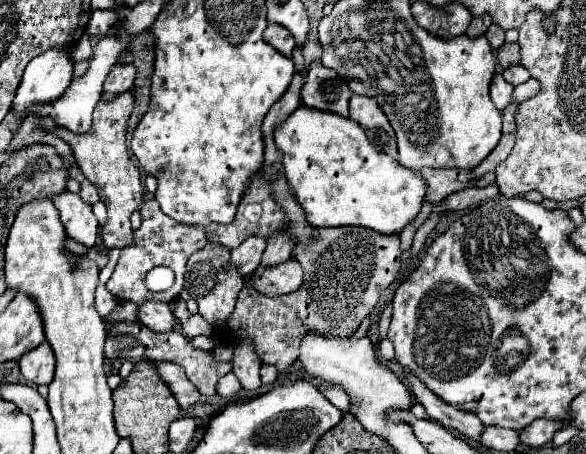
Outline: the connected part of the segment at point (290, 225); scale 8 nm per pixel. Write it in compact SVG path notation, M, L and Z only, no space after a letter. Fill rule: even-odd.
M264 170L256 172L248 184L246 184L246 190L242 194L242 200L238 204L238 212L236 212L236 218L230 222L230 224L208 224L206 226L206 236L210 242L216 242L216 244L222 244L226 248L236 248L242 244L242 240L246 240L248 236L260 236L260 238L270 238L278 232L284 232L292 242L294 246L298 244L314 244L314 232L318 228L312 226L308 220L306 220L306 214L300 206L300 202L296 200L292 188L288 186L288 180L284 178L284 174L278 174L276 180L268 180ZM250 204L258 204L262 208L260 214L256 212L248 212L246 208Z

